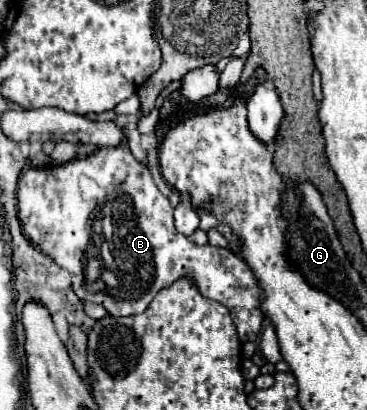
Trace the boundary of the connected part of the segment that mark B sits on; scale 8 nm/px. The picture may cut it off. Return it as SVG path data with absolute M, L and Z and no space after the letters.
M127 140L121 142L121 146L101 146L95 154L75 158L67 164L25 170L19 176L17 200L23 234L51 256L53 262L73 274L73 292L81 300L101 304L111 316L133 316L145 312L161 288L173 284L181 276L191 276L203 296L229 308L241 342L257 340L263 324L259 308L261 290L249 266L231 248L197 246L187 240L187 236L177 234L173 226L173 206L155 186L149 168L131 154Z

